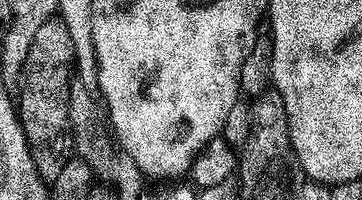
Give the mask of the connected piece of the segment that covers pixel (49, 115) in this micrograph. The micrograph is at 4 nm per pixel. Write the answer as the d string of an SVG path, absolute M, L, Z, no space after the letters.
M54 16L46 24L42 24L42 28L38 28L34 36L34 44L30 44L30 52L26 52L24 65L18 70L20 74L20 102L18 98L20 123L28 141L30 156L34 160L40 177L48 184L62 173L62 168L66 168L66 164L74 156L72 136L68 125L68 97L70 96L70 84L74 77L75 57L74 40L70 40L70 28L66 28L66 24L60 21L59 17Z

